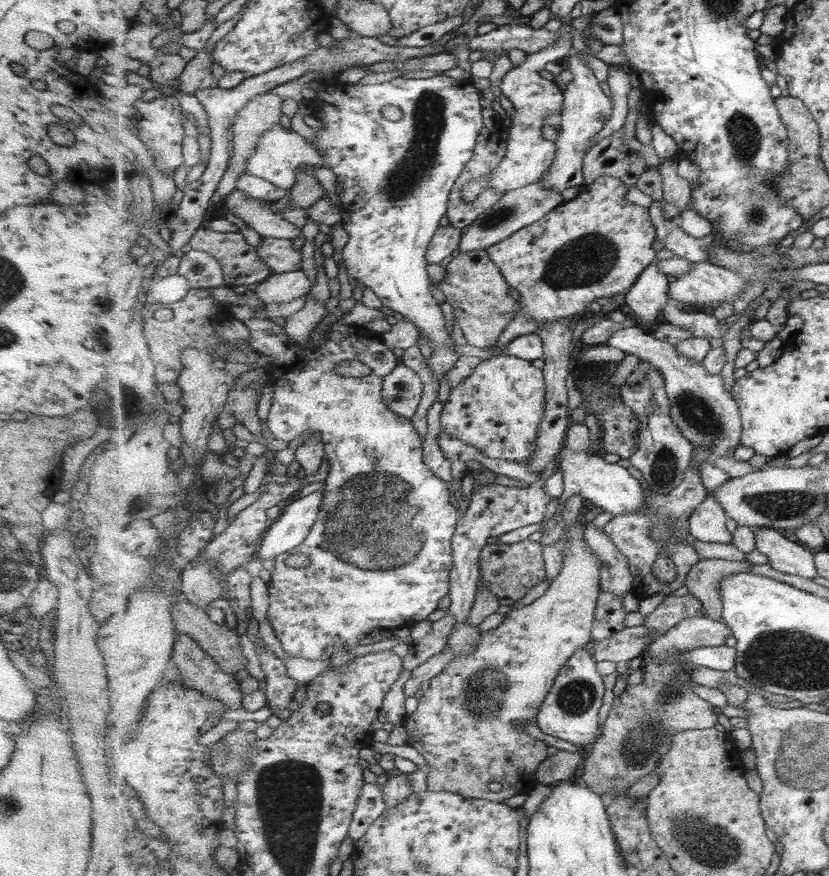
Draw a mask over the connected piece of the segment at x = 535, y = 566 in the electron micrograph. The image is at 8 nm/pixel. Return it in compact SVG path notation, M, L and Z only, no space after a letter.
M525 541L521 546L502 547L487 544L483 546L482 563L479 564L482 578L478 584L478 592L486 586L497 596L500 603L505 606L515 604L521 600L533 586L545 580L545 560L540 542Z

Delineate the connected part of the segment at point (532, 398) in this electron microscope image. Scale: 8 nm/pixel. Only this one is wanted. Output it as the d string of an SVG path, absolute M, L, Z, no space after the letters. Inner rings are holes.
M501 354L481 361L463 384L451 389L441 415L443 431L450 432L450 435L475 445L489 458L507 459L526 464L537 451L539 423L542 423L546 403L545 378L543 368L537 368L530 360L518 356Z

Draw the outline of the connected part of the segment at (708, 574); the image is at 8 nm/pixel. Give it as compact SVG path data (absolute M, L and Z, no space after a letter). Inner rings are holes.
M702 559L691 568L684 586L690 594L702 600L708 617L719 622L717 619L723 618L724 607L723 597L720 596L720 580L735 573L750 573L751 566L747 561Z

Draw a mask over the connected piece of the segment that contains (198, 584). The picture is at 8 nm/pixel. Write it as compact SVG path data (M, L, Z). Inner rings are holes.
M298 476L290 477L287 483L267 483L260 486L261 497L251 504L249 508L239 512L237 518L230 522L229 528L223 534L217 534L211 539L211 542L203 549L201 556L190 562L181 572L181 592L185 594L185 598L199 608L207 610L207 606L217 600L223 598L224 581L228 574L233 570L244 567L247 563L255 560L265 534L270 530L274 521L269 520L267 512L269 508L277 506L279 502L287 500L293 492L301 490L300 478Z

